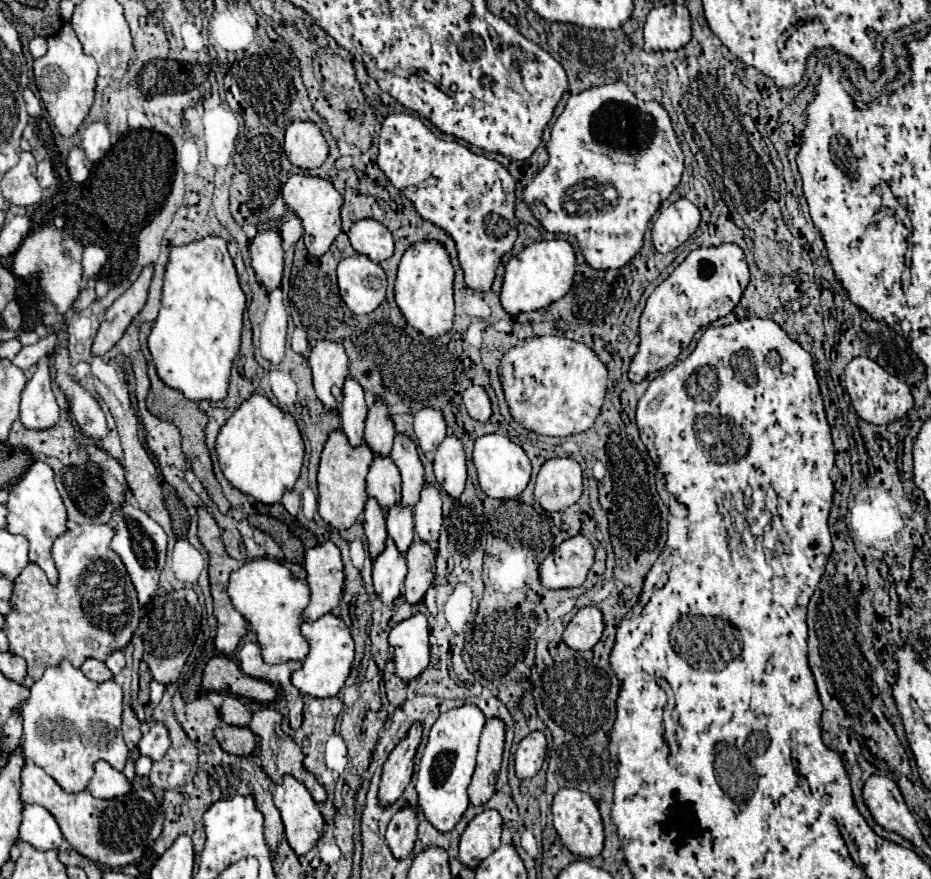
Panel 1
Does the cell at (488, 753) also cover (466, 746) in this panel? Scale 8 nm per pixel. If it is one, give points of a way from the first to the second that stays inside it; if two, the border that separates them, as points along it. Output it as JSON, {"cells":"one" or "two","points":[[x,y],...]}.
{"cells":"two","points":[[470,805],[467,788],[474,774],[478,745],[486,719]]}

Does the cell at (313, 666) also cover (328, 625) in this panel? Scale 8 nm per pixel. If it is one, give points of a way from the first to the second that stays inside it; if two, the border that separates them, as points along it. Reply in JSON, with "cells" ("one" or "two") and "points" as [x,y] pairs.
{"cells":"one","points":[[323,646]]}

